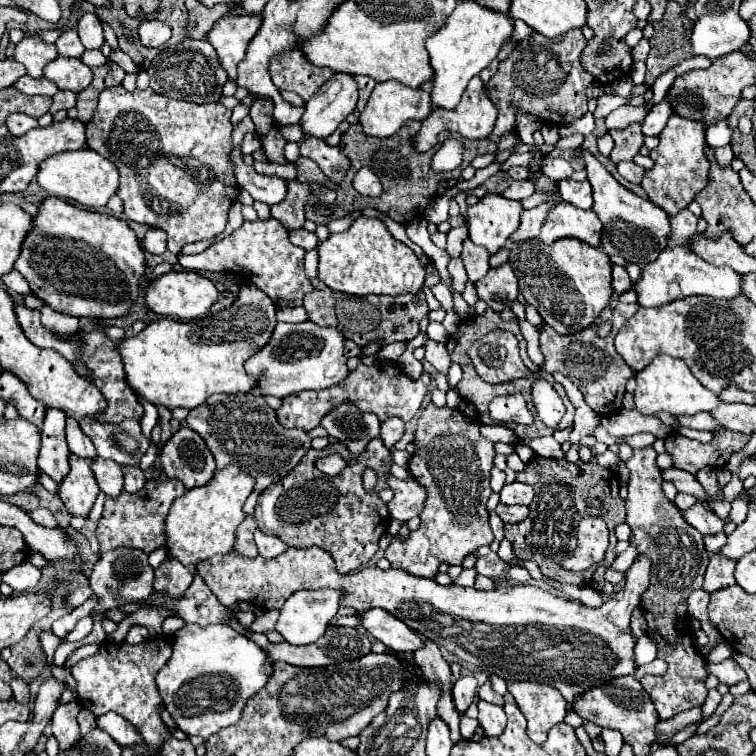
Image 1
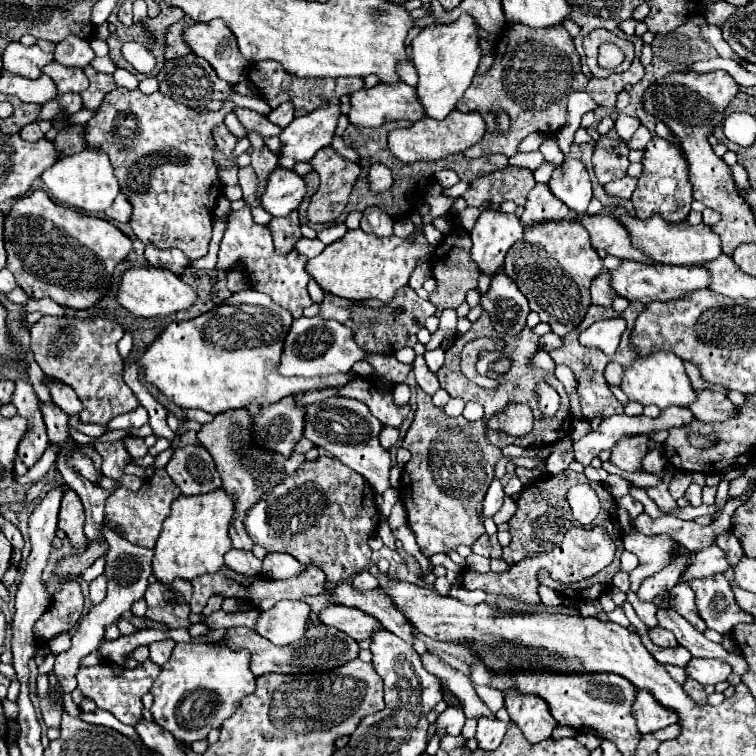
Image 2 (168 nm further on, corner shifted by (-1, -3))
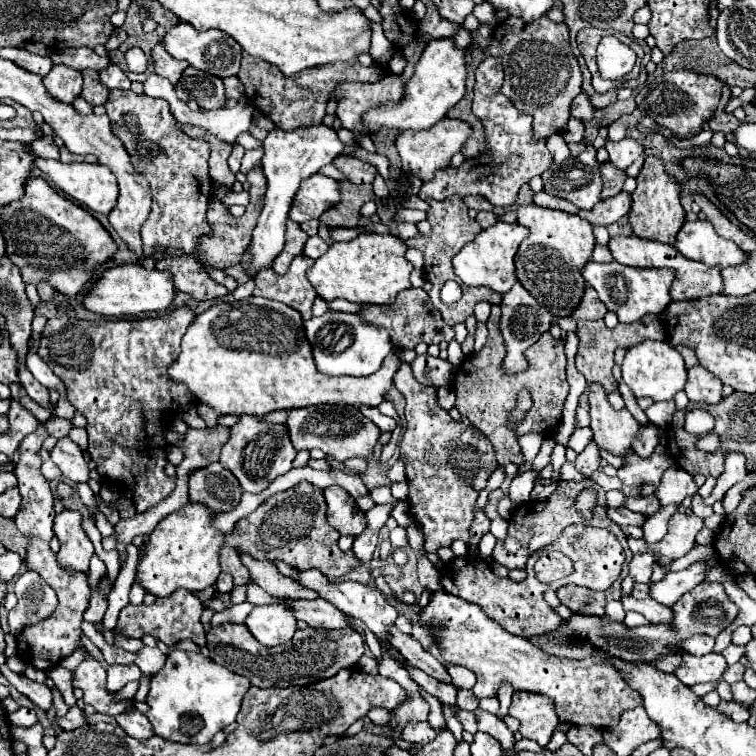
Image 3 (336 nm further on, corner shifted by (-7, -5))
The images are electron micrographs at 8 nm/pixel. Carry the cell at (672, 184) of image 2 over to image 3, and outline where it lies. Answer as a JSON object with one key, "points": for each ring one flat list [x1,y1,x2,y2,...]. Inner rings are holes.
{"points":[[649,155,637,177,637,189,633,193,633,205,629,213,633,235,641,239,653,239,659,243,675,243,675,235,685,223,685,209,681,205,681,183,667,175,665,163,659,157]]}

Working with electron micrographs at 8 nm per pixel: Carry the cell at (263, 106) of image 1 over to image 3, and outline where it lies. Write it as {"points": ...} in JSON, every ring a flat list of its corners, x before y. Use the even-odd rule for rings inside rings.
{"points":[[261,165,253,167,251,171,247,171,247,179,251,183,251,201,247,205,247,211,241,215,241,217,233,217,227,207,223,203,215,203,211,201,209,205,209,211,207,211,207,221,209,221,209,227,211,227,211,233,205,235,205,239,201,239,201,251,203,251,203,259,217,267,217,269,225,269,229,265,237,265,245,247,251,243,251,233,253,233,253,227,257,225,257,219,259,219,259,213,261,213,261,207,263,207,263,195,265,195,265,175,261,175]]}

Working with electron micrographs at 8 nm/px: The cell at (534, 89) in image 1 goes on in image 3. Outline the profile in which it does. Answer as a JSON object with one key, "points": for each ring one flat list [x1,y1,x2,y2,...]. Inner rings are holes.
{"points":[[507,17,501,25,493,29,493,39,489,49,481,51,475,45,467,47,467,93,465,97,449,109,449,117,463,119,473,125,473,135,463,145,463,157,473,159,481,153,485,153,485,129,479,119,475,119,471,111,473,101,473,85,475,85,475,69,481,63,481,59,487,57,499,57,503,61,505,69,505,83,501,87,501,93,515,103,517,109,533,117,533,137,535,139,547,139,553,133,559,133,567,121,569,121,569,109,571,101,581,93,581,69,577,63,577,57,571,51,569,45,569,29,565,23,553,23,547,17,525,23,517,17]]}

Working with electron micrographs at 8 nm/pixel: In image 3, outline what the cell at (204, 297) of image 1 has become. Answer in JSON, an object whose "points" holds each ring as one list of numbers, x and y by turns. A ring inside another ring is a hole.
{"points":[[139,263,133,265,119,265,107,269,97,285,89,291,83,305,89,311,103,313,103,315,137,315,137,313,161,313,173,305,175,287,173,277,169,271,145,269]]}

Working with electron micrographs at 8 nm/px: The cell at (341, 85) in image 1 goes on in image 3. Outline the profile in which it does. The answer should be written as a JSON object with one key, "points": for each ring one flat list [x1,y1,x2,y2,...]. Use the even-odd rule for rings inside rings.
{"points":[[313,125,297,131,269,131,267,139,263,141,265,155,261,159,263,173,267,177,267,193,263,199,263,211,259,215,259,223,253,231,253,241,251,241,251,253,253,253,253,271,251,275,255,277,257,271,265,265,271,265,277,253,283,249,285,243,285,223,289,215,291,201,299,189,299,183,307,179,309,175,317,173,321,167,331,163,343,149,345,145,337,137,337,131,327,125]]}

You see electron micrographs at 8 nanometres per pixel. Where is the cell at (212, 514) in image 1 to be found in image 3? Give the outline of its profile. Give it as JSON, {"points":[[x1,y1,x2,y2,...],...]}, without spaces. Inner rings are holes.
{"points":[[187,503,181,507,181,511,167,515,149,535,147,553,137,565,135,579,157,597,169,597,179,587,197,593,215,585,221,573,219,555,221,547,225,545,225,533,213,527,215,517,217,513,209,511,209,507,201,507,201,503]]}

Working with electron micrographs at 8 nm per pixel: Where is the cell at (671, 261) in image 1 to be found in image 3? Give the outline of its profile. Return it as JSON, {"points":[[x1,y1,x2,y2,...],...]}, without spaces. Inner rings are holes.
{"points":[[589,261,581,273,583,273,587,285,597,289,599,299,607,305,607,309,615,311,619,315,621,323,633,323,647,313,657,315,671,303,669,287,673,285,673,271,669,271,669,269,625,267,617,261,611,261,611,263]]}

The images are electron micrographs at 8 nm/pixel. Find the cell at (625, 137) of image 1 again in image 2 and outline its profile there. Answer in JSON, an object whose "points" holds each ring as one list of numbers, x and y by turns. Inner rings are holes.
{"points":[[605,135,599,137,595,151,593,151,593,169,597,175,597,181,601,185,607,185,615,179,625,177,625,171,629,167,629,149,623,139,607,139]]}

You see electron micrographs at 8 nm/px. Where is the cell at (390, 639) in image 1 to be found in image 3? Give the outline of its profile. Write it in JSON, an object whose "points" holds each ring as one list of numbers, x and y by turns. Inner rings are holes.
{"points":[[315,599,315,601,293,601,291,607,295,609,295,617,299,621,305,621,309,627,323,627,323,629,345,629,351,627,351,619,333,607,325,599]]}

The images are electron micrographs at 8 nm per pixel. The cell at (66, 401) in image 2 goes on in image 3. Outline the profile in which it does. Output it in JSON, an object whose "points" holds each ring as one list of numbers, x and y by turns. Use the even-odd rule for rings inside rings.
{"points":[[27,353,27,367,29,367,29,371,33,373,33,377,35,377,41,385,45,385,49,391,57,391,59,395,67,395,65,383,49,369,49,365,47,365,43,359,39,359,37,353]]}

